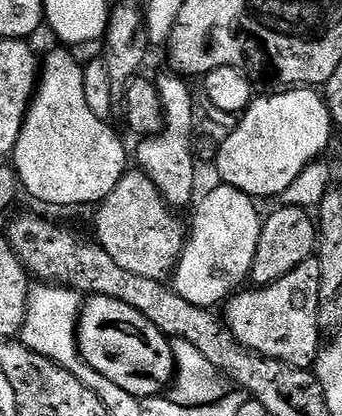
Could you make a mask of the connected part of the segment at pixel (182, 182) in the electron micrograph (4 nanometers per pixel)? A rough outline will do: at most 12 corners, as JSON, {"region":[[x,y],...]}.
{"region":[[178,75],[158,78],[162,128],[133,161],[172,207],[192,204],[195,101]]}

